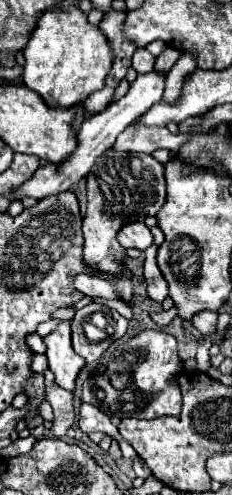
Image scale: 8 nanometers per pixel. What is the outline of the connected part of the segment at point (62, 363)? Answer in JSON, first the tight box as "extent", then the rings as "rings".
{"extent":[45,320,85,392],"rings":[[[61,320],[59,326],[47,334],[45,338],[45,356],[49,360],[49,368],[55,374],[55,382],[73,392],[75,390],[75,378],[79,374],[79,370],[83,368],[85,360],[75,354],[73,346],[71,346],[71,326],[69,320]]]}

